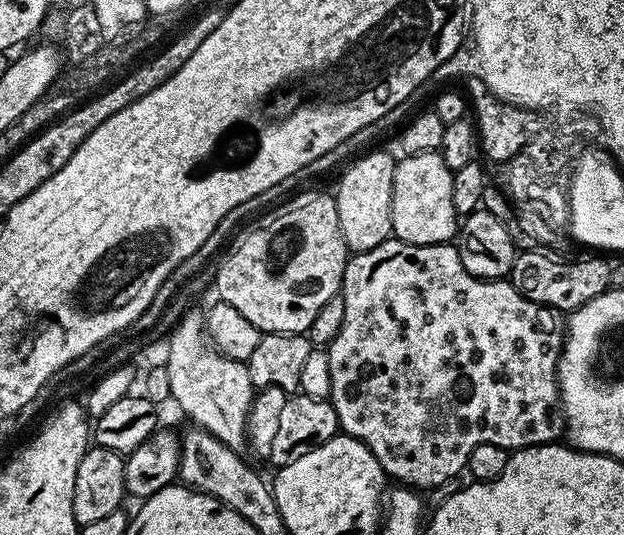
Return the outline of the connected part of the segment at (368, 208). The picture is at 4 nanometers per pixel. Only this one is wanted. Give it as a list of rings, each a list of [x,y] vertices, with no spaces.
[[[385,149],[365,154],[355,157],[346,166],[351,165],[343,172],[334,194],[347,251],[354,254],[363,254],[376,248],[392,234],[392,188],[396,159]]]

